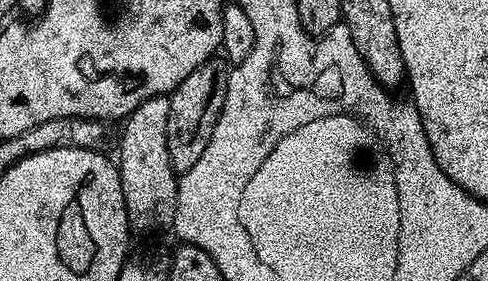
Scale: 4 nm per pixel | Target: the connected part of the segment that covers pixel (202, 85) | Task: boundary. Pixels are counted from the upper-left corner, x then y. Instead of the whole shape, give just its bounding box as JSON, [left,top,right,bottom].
[168,60,229,175]

